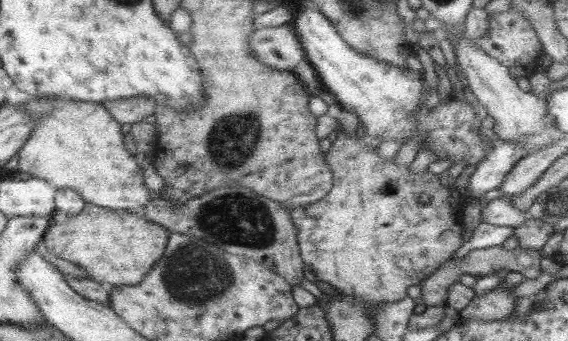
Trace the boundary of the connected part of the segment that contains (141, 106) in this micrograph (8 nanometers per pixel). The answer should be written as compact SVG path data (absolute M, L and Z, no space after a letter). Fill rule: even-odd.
M130 97L120 101L104 101L101 105L106 108L110 117L120 125L132 125L145 121L150 114L153 114L155 107L152 97Z

